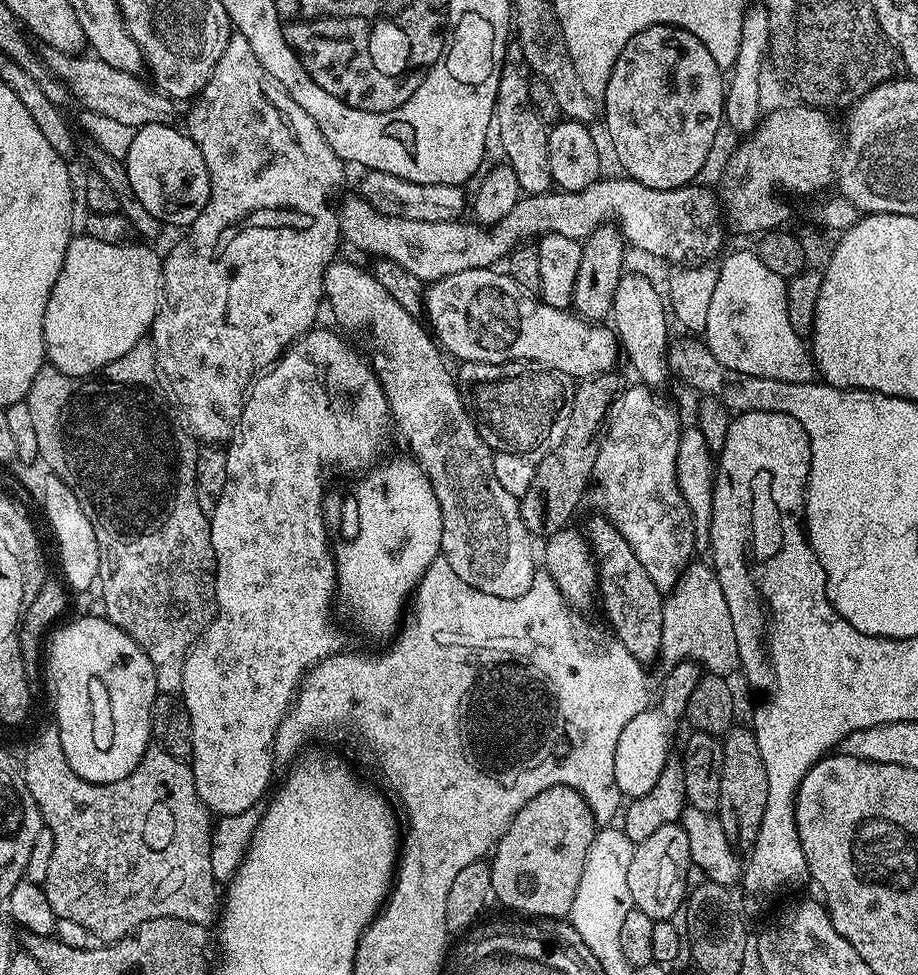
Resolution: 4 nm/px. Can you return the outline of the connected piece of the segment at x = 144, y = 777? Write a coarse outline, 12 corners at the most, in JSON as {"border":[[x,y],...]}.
{"border":[[54,726],[22,771],[55,916],[100,942],[218,912],[214,820],[150,746],[109,784]]}

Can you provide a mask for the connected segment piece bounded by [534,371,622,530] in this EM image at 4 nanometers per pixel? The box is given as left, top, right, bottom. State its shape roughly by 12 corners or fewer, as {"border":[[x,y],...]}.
{"border":[[622,381],[575,385],[562,442],[535,461],[549,529],[585,499],[596,449]]}

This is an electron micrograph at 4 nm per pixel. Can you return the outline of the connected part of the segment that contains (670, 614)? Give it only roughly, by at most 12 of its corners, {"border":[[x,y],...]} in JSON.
{"border":[[707,563],[663,601],[660,656],[741,671],[730,606]]}

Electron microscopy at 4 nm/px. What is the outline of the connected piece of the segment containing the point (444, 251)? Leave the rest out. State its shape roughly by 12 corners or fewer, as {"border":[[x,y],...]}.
{"border":[[601,178],[525,195],[491,226],[391,219],[359,194],[345,241],[425,282],[612,221],[664,260],[724,240],[715,191]]}

